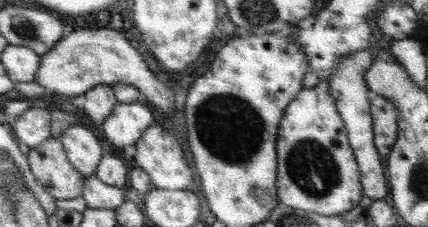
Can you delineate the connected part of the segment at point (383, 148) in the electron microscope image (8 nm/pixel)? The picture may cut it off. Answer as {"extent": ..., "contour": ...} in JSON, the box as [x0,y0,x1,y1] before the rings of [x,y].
{"extent":[370,92,396,160],"contour":[[[370,92],[370,116],[372,116],[372,132],[374,132],[374,146],[382,160],[386,160],[392,152],[394,140],[396,140],[396,110],[394,106],[384,100],[384,96],[376,96]]]}

